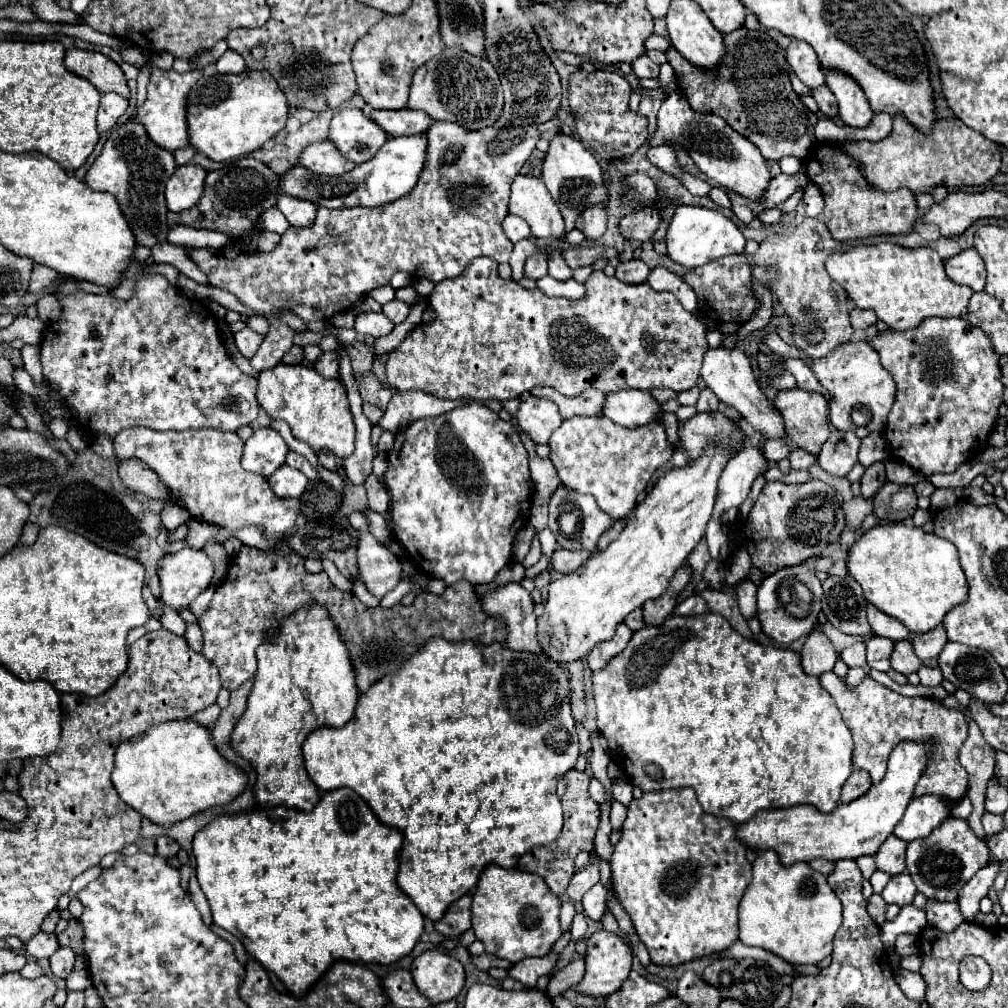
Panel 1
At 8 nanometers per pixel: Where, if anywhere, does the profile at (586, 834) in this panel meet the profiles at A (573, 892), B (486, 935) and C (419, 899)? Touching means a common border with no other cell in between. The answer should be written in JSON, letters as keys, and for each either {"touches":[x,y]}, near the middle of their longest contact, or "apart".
{"A":{"touches":[570,880]},"B":{"touches":[541,878]},"C":{"touches":[562,820]}}

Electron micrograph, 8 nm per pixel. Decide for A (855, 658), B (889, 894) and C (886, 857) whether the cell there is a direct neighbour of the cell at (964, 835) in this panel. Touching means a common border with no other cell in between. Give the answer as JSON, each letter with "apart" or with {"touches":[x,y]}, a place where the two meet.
{"A":"apart","B":{"touches":[912,880]},"C":{"touches":[905,855]}}

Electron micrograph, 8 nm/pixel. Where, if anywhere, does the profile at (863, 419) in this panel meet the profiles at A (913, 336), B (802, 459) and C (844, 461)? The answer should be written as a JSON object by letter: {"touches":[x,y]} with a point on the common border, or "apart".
{"A":{"touches":[891,378]},"B":"apart","C":{"touches":[847,430]}}

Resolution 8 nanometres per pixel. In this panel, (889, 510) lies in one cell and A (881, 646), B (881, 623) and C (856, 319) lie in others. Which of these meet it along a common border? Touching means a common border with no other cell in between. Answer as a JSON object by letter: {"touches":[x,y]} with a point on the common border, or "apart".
{"A":"apart","B":"apart","C":"apart"}

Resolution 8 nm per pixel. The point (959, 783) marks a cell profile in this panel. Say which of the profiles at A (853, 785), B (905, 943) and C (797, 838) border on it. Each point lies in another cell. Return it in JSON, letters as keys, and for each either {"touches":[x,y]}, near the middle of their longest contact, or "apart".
{"A":{"touches":[867,772]},"B":"apart","C":{"touches":[900,742]}}

